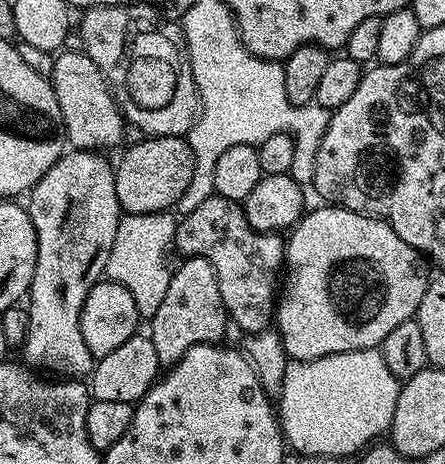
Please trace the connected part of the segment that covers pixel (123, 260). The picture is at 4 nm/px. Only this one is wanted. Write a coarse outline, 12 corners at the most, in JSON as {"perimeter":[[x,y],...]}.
{"perimeter":[[172,212],[122,216],[104,276],[151,319],[167,295]]}

